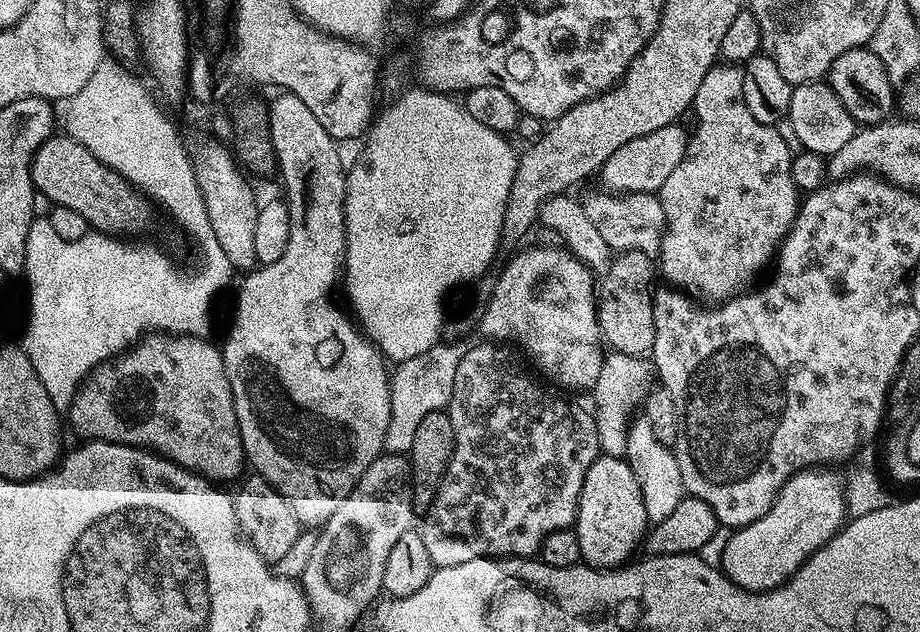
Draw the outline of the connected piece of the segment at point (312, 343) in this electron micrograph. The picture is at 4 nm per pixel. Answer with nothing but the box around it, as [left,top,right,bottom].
[222,91,390,529]

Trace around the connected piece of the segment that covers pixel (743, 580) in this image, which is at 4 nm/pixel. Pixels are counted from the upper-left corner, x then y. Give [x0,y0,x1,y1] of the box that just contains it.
[722,466,846,592]

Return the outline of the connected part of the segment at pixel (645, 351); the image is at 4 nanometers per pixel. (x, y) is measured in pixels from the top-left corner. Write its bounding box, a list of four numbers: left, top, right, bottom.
[596,252,658,357]

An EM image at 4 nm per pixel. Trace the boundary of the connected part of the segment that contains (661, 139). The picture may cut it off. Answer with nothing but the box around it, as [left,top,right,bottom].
[598,123,690,194]

